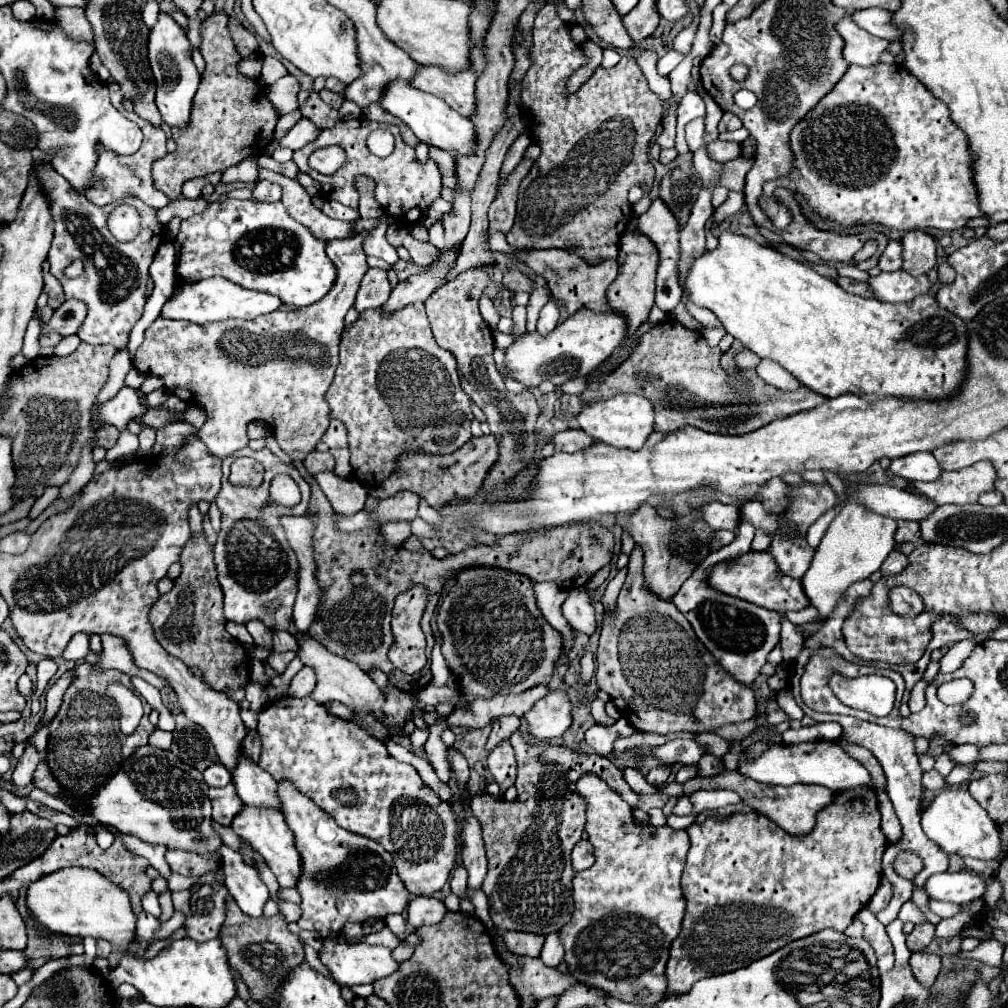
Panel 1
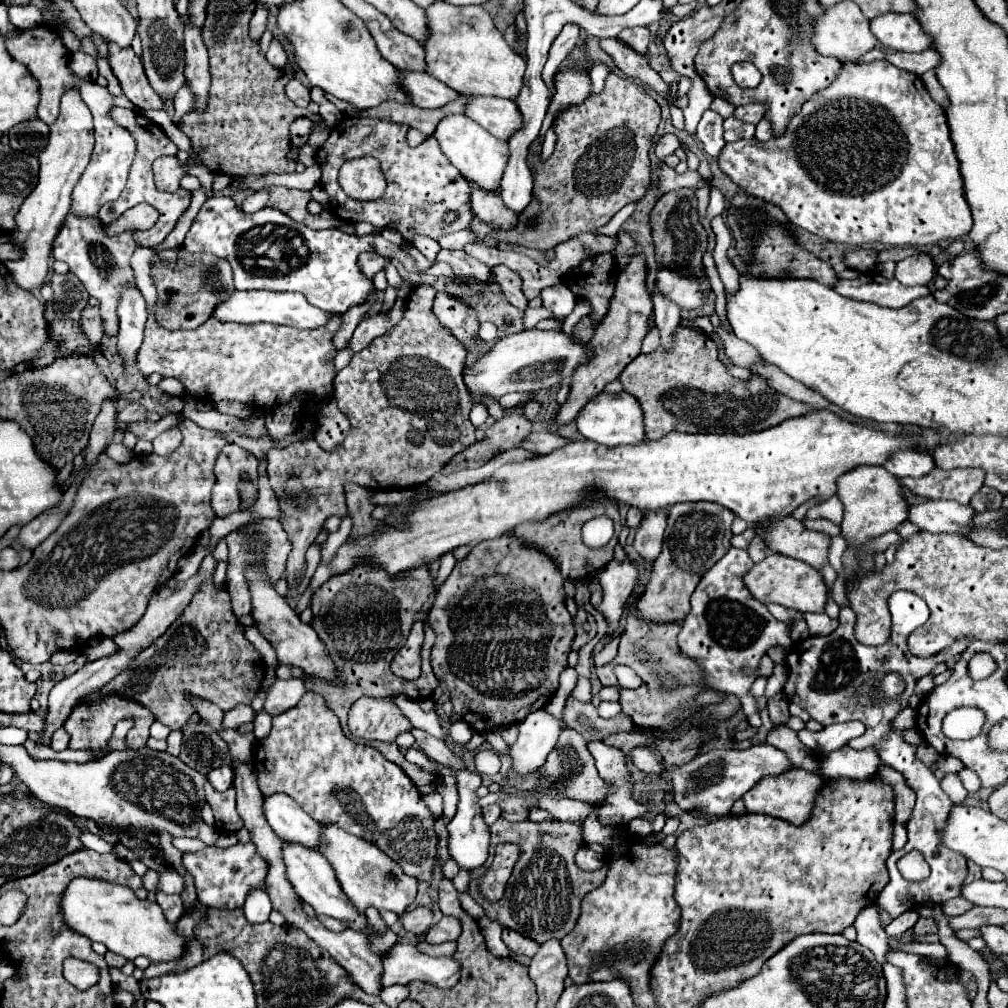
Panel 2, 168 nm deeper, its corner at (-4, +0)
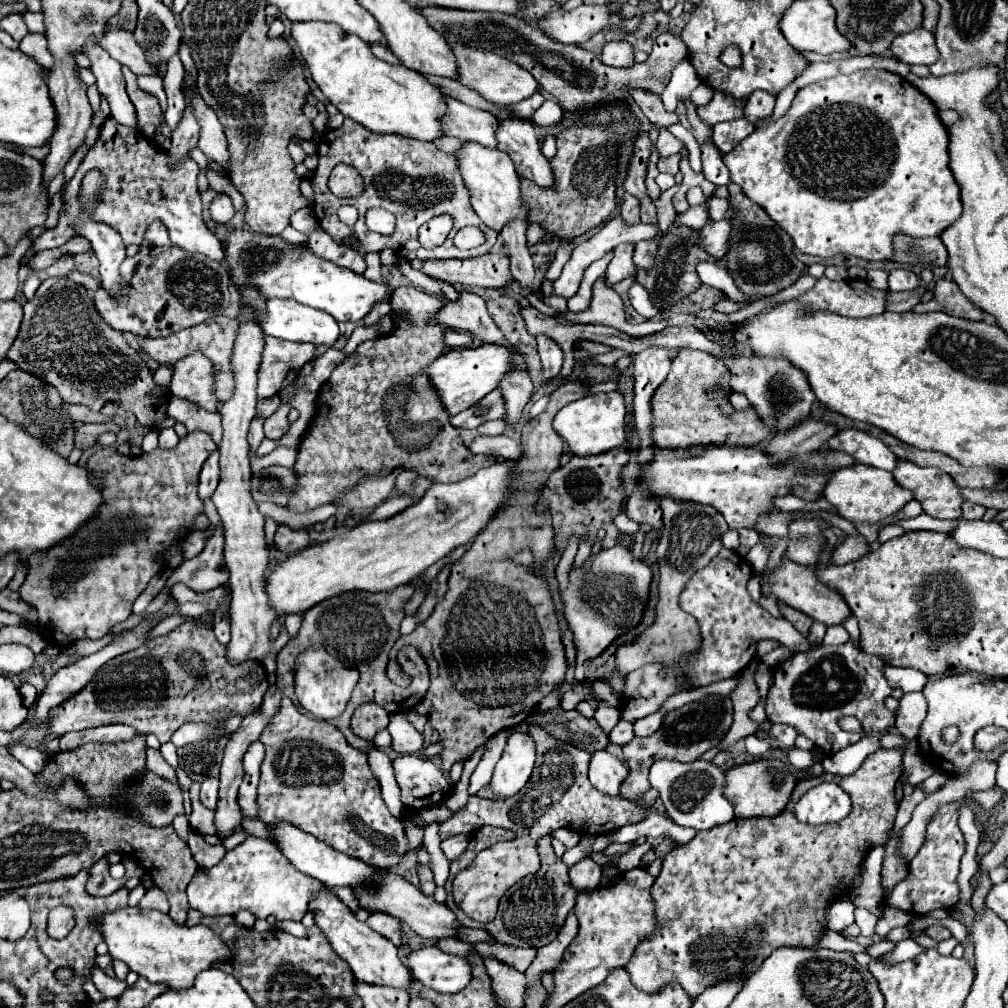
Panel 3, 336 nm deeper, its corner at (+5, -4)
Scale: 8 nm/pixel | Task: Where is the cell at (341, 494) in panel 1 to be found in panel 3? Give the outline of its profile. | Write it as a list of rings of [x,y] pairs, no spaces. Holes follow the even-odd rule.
[[[287,615],[287,619],[285,619],[285,629],[287,629],[287,633],[289,633],[289,639],[295,639],[295,637],[297,637],[301,619],[303,619],[301,615]]]

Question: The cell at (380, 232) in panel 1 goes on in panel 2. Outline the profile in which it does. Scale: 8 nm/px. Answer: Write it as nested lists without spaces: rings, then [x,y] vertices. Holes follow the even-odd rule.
[[[218,195],[218,197],[210,197],[210,199],[206,199],[206,203],[204,203],[202,209],[198,211],[198,215],[196,215],[196,219],[194,219],[194,223],[192,223],[192,227],[190,227],[190,231],[188,231],[186,237],[184,237],[182,249],[188,251],[188,253],[212,253],[212,255],[216,255],[218,259],[228,261],[228,263],[232,265],[232,271],[234,271],[234,287],[240,289],[240,291],[246,291],[246,289],[298,291],[298,293],[302,293],[314,307],[318,307],[318,309],[322,309],[322,311],[328,311],[328,313],[344,313],[344,311],[348,311],[348,307],[352,307],[354,303],[362,303],[374,288],[372,279],[368,279],[362,272],[360,272],[357,265],[357,259],[358,255],[364,253],[364,251],[374,253],[374,237],[376,237],[376,233],[380,233],[380,229],[376,229],[374,233],[362,235],[362,237],[348,235],[348,233],[344,233],[344,231],[340,231],[340,229],[322,229],[322,231],[314,231],[314,229],[310,229],[310,227],[306,227],[306,225],[302,225],[302,223],[294,223],[294,219],[290,219],[284,211],[278,211],[276,207],[264,207],[264,209],[260,209],[260,211],[256,211],[256,213],[244,213],[244,211],[236,205],[236,201],[234,201],[232,197]]]

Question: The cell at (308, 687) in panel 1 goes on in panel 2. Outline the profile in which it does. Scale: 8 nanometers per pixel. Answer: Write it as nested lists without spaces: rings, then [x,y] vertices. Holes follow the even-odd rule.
[[[276,679],[276,683],[268,689],[268,697],[264,701],[264,709],[270,715],[278,715],[290,707],[294,707],[306,693],[306,685],[302,679]]]

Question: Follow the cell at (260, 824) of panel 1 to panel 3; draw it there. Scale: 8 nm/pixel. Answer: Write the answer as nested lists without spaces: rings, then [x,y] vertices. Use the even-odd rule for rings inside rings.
[[[323,887],[321,893],[317,895],[317,899],[309,905],[309,911],[315,913],[315,923],[321,927],[321,931],[325,931],[325,935],[327,935],[329,943],[333,945],[333,949],[337,951],[337,955],[341,955],[341,959],[345,959],[349,963],[357,981],[367,983],[367,985],[387,985],[387,987],[411,991],[413,975],[399,961],[397,947],[393,943],[389,943],[389,939],[385,939],[383,935],[377,935],[367,923],[361,923],[359,919],[355,919],[353,911],[349,907],[345,907],[327,887]]]

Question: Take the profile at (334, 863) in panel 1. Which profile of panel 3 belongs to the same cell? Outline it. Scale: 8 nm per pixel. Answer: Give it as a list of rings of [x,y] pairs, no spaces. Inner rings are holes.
[[[379,871],[381,881],[377,885],[377,889],[373,893],[365,893],[365,891],[355,891],[359,897],[359,905],[369,909],[369,911],[383,911],[389,913],[393,917],[397,917],[399,921],[407,923],[419,937],[429,939],[433,943],[441,941],[441,939],[459,939],[459,929],[461,923],[457,921],[455,913],[445,905],[445,903],[437,903],[433,897],[423,895],[415,885],[411,885],[409,881],[405,881],[401,875],[397,873],[387,873],[387,871]]]

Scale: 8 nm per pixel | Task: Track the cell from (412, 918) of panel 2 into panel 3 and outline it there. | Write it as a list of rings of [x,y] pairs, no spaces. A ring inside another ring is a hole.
[[[371,913],[371,917],[367,919],[367,925],[377,931],[379,935],[387,937],[389,941],[393,941],[397,947],[403,945],[403,937],[401,937],[401,923],[399,919],[387,915],[387,913]]]

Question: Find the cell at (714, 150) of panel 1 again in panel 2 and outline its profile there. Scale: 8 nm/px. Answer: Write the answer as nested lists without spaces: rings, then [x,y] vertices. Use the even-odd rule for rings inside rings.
[[[872,61],[872,63],[844,63],[844,71],[838,75],[838,79],[826,87],[824,91],[818,91],[810,101],[802,105],[802,111],[790,121],[788,131],[778,137],[770,139],[766,143],[760,143],[758,139],[740,139],[734,143],[726,143],[722,153],[718,155],[718,167],[746,193],[766,199],[774,205],[778,205],[786,217],[796,223],[802,229],[808,229],[810,233],[836,241],[846,245],[866,245],[866,243],[884,243],[884,245],[936,245],[940,241],[954,241],[964,237],[972,227],[972,215],[970,205],[966,201],[964,193],[964,179],[960,175],[960,163],[956,159],[956,151],[950,139],[950,129],[946,125],[946,113],[944,109],[930,97],[930,93],[924,87],[924,81],[918,75],[912,75],[908,71],[902,71],[894,67],[888,61]]]

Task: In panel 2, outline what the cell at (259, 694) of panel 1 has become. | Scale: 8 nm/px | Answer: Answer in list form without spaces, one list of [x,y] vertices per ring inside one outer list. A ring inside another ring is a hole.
[[[264,709],[256,713],[256,717],[254,717],[254,735],[256,735],[256,739],[262,739],[262,737],[268,735],[270,721],[272,721],[272,717]]]

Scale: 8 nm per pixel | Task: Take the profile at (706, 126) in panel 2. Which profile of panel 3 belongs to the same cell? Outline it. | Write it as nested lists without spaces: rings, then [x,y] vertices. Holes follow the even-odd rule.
[[[707,143],[707,145],[701,147],[701,153],[703,153],[701,159],[703,159],[703,175],[705,175],[705,179],[709,179],[715,185],[729,185],[731,183],[729,169],[723,165],[719,151],[711,143]]]

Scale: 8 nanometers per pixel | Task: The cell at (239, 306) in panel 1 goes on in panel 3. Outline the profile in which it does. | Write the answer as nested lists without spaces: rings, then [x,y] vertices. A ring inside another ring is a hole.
[[[271,297],[267,301],[267,317],[261,319],[261,327],[263,327],[265,335],[279,337],[279,339],[285,339],[285,341],[295,341],[295,343],[313,343],[313,345],[331,347],[339,339],[337,321],[329,313],[325,313],[321,309],[301,305],[293,299]]]

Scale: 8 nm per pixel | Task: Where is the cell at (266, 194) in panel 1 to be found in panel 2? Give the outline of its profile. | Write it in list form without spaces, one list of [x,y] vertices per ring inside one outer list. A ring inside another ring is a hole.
[[[268,189],[254,191],[254,193],[250,193],[250,195],[244,199],[242,211],[246,211],[246,213],[256,213],[258,209],[264,209],[264,207],[266,207],[268,199],[270,199],[270,191],[268,191]]]

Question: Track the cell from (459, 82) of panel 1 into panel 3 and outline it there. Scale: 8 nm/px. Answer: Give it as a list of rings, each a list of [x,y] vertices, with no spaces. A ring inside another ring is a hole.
[[[509,119],[501,123],[501,131],[497,131],[499,149],[505,151],[515,163],[517,175],[529,181],[535,181],[539,187],[551,189],[555,183],[555,175],[547,157],[541,153],[541,145],[535,137],[533,127],[521,119]]]

